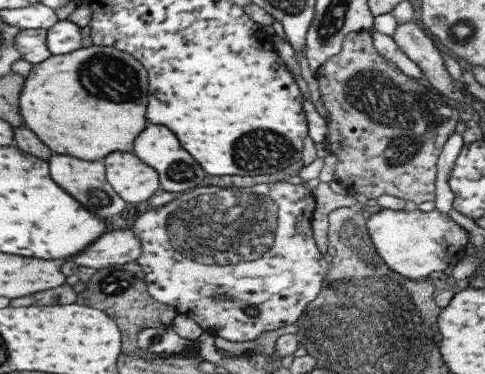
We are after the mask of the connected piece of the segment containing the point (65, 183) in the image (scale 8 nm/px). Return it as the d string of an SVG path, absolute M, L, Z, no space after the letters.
M52 153L47 161L49 177L53 180L53 183L67 192L71 199L83 204L83 208L87 209L87 212L91 212L93 216L106 219L113 214L119 214L123 210L125 201L121 200L107 183L102 160L99 160L99 162L85 161Z

